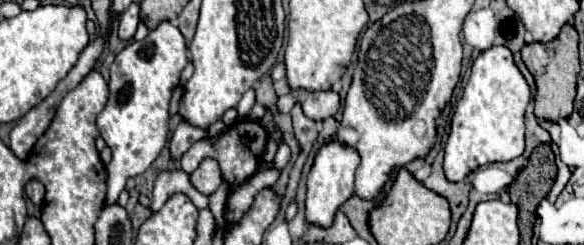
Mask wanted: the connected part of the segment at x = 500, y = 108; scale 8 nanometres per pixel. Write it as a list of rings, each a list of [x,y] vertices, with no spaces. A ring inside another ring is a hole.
[[[503,45],[483,51],[471,65],[471,77],[465,85],[463,99],[461,99],[461,103],[457,103],[455,113],[453,113],[451,133],[449,133],[449,141],[445,145],[445,163],[443,163],[447,179],[463,181],[469,173],[473,173],[481,165],[489,165],[489,163],[497,163],[497,161],[505,163],[505,161],[519,157],[525,149],[523,115],[525,115],[529,99],[531,99],[529,85],[527,85],[523,73],[517,69],[517,65],[513,61],[513,53]]]

